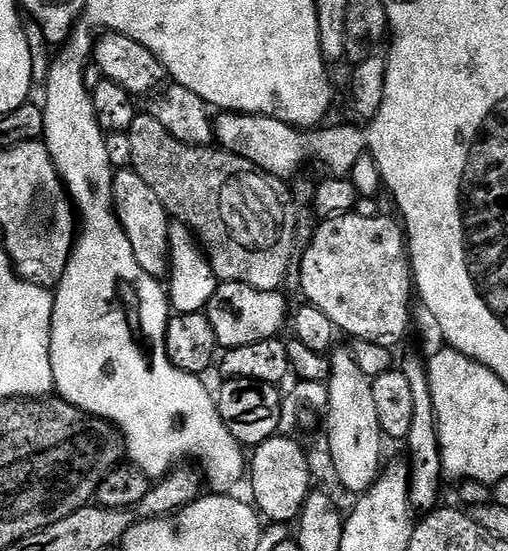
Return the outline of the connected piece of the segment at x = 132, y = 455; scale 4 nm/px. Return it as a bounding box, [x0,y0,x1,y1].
[43,25,247,493]

